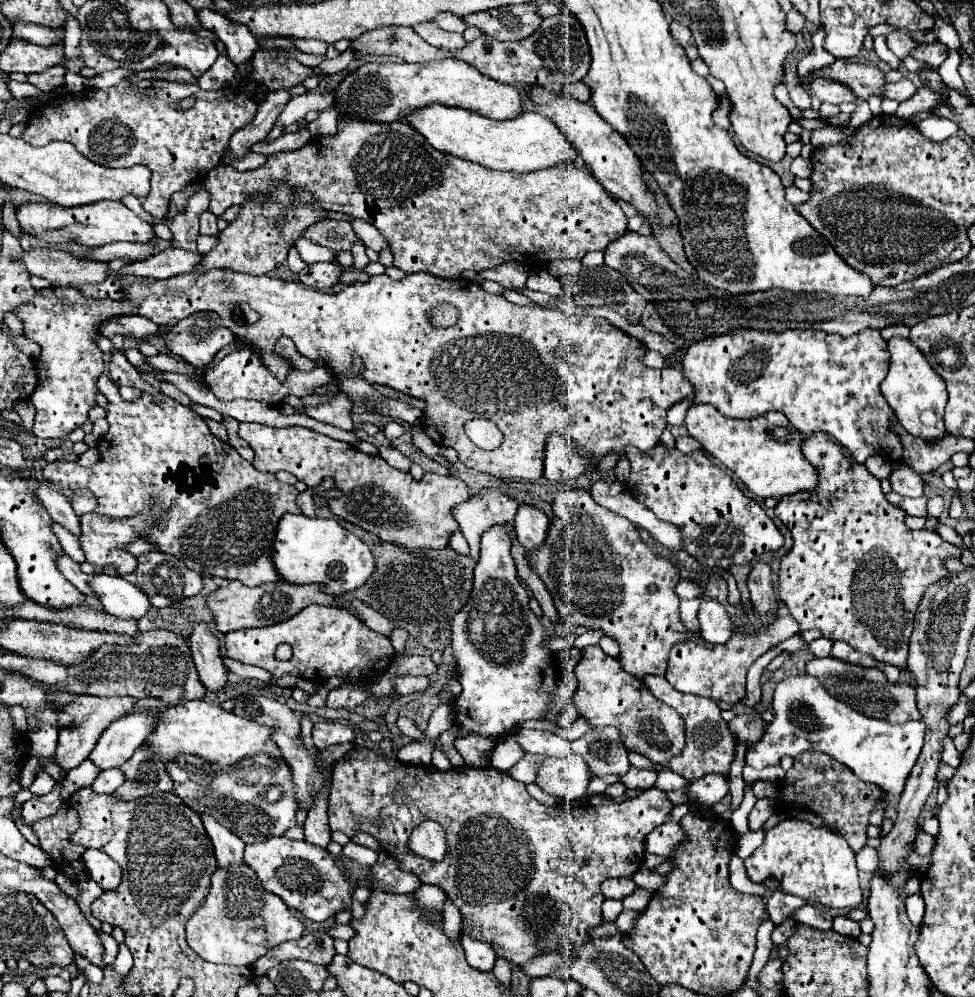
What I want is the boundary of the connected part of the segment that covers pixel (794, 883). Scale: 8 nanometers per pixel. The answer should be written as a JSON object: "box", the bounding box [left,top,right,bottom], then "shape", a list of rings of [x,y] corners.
{"box":[745,818,863,910],"shape":[[[785,818],[775,828],[767,830],[763,844],[745,860],[745,868],[751,882],[761,884],[773,876],[783,892],[801,896],[807,902],[819,902],[839,910],[853,910],[863,902],[853,850],[845,838],[831,830],[813,826],[811,822]]]}

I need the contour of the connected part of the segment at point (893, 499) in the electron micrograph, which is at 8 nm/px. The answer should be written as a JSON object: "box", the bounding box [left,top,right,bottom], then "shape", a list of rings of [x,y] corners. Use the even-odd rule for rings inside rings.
{"box":[887,492,927,516],"shape":[[[889,492],[887,494],[887,500],[901,508],[903,512],[907,512],[909,516],[927,516],[927,498],[921,496],[921,498],[905,498],[905,496],[899,496],[897,492]]]}

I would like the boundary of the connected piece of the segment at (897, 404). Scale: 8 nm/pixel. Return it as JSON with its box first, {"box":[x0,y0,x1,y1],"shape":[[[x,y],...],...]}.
{"box":[881,338,947,440],"shape":[[[891,338],[889,354],[891,354],[891,366],[881,384],[881,392],[883,392],[885,400],[889,402],[889,406],[895,410],[899,424],[909,434],[923,438],[923,440],[943,438],[947,434],[945,426],[943,426],[943,410],[947,404],[945,382],[927,364],[927,360],[917,350],[917,346],[913,346],[907,338]]]}

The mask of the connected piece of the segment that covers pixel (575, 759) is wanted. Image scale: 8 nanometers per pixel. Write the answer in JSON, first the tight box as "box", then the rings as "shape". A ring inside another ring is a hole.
{"box":[537,756,589,798],"shape":[[[581,756],[545,758],[537,772],[537,786],[555,798],[583,798],[587,794],[589,770]]]}

